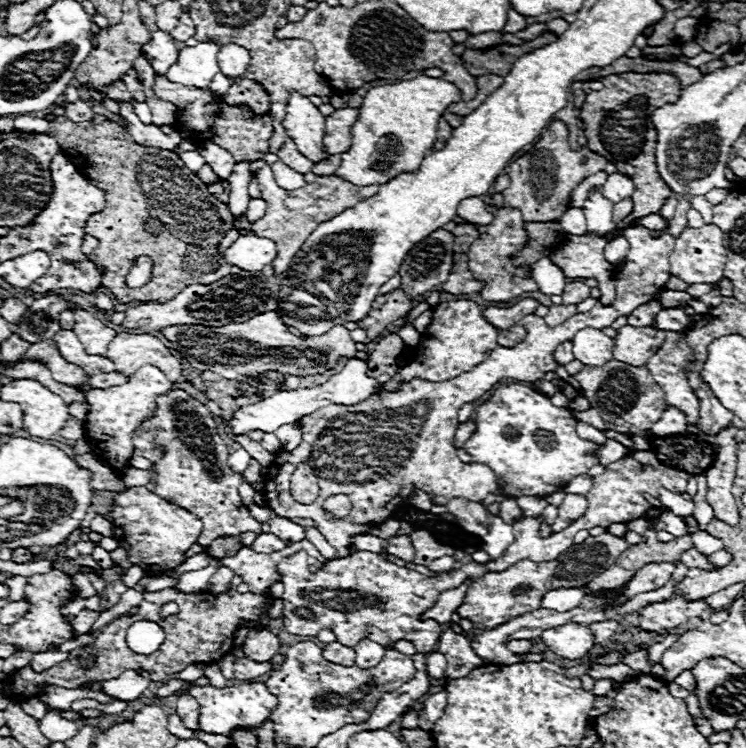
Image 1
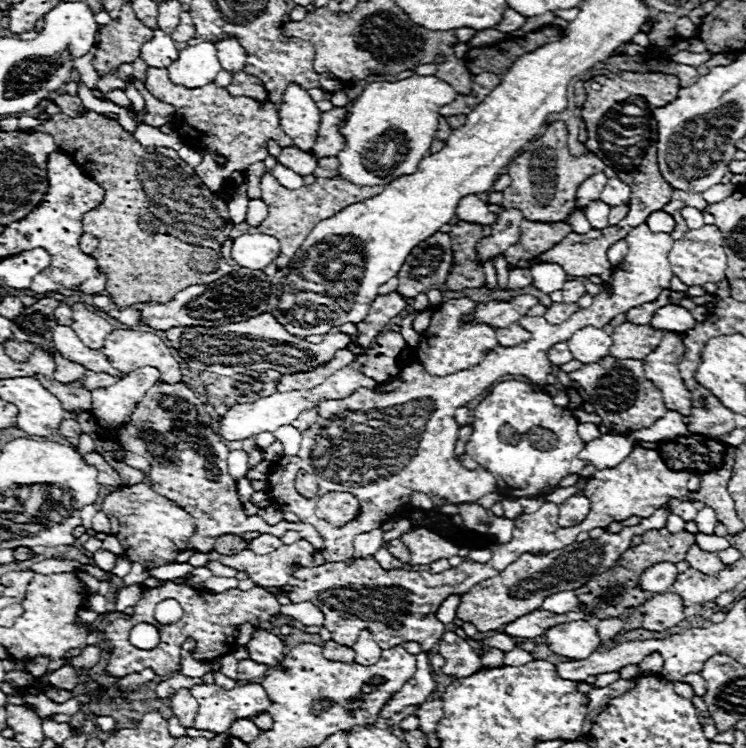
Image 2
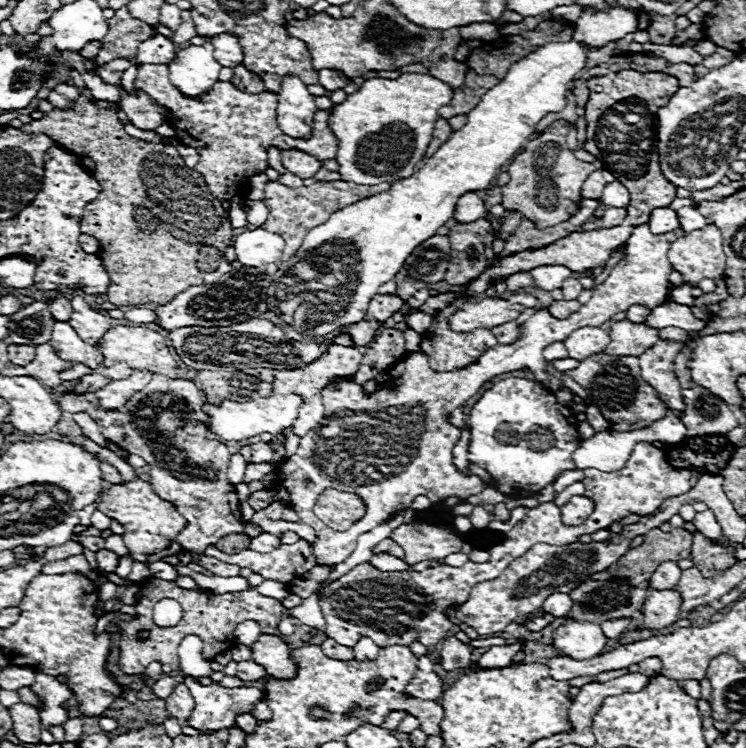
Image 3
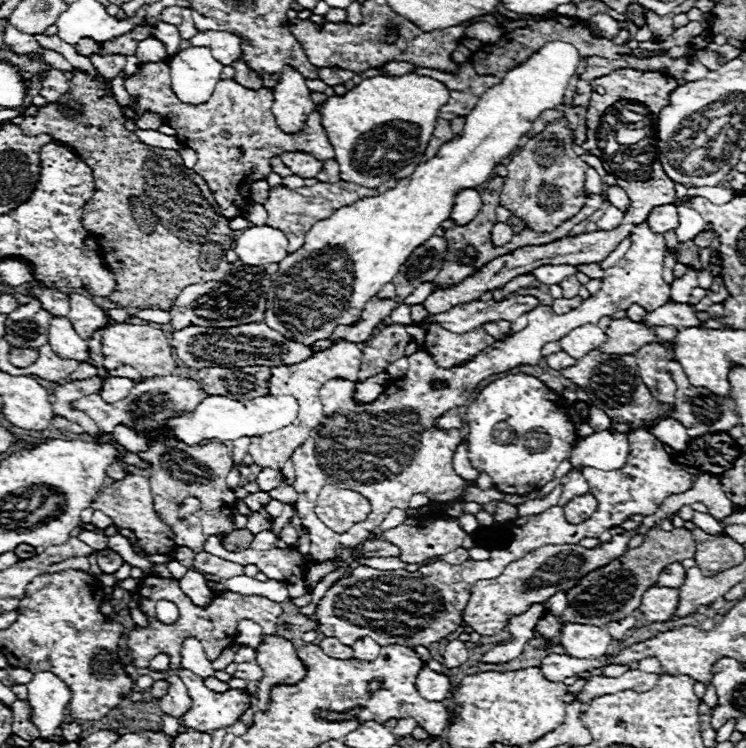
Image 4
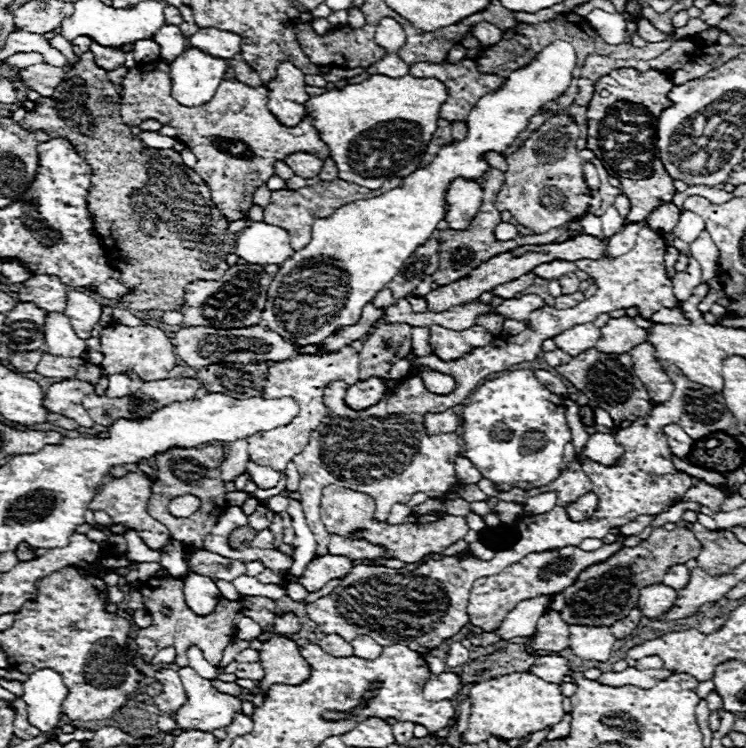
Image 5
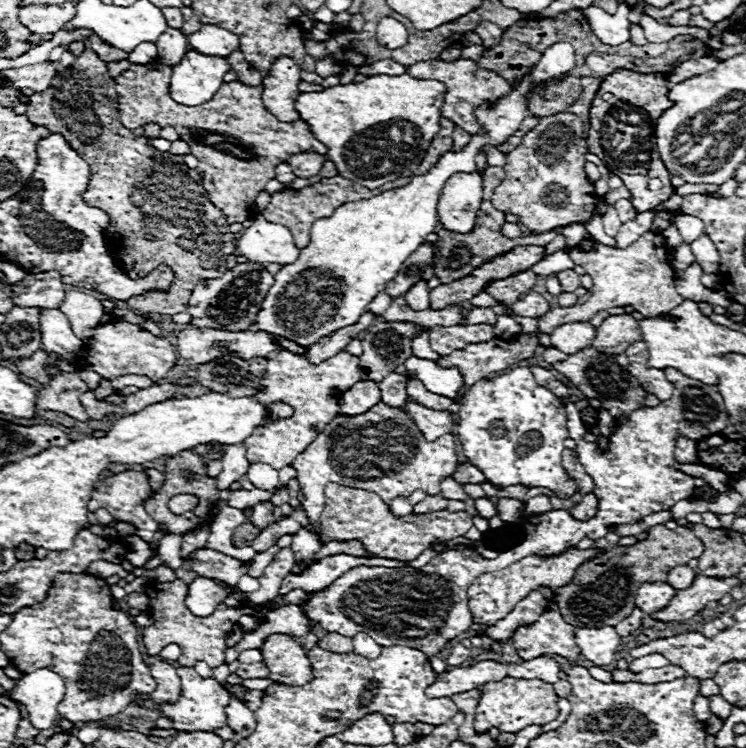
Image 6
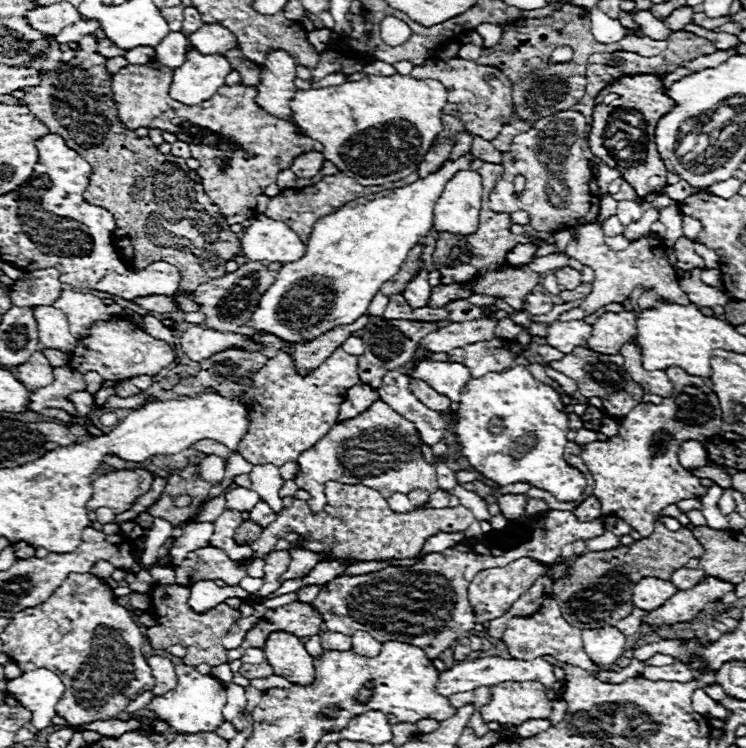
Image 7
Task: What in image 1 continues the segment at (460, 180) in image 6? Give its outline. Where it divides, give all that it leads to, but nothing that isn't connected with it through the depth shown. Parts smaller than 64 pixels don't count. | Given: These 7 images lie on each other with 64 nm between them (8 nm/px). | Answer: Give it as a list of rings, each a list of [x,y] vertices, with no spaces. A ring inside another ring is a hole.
[[[464,198],[458,206],[458,216],[470,224],[486,226],[494,220],[494,216],[486,210],[486,204],[480,198]]]

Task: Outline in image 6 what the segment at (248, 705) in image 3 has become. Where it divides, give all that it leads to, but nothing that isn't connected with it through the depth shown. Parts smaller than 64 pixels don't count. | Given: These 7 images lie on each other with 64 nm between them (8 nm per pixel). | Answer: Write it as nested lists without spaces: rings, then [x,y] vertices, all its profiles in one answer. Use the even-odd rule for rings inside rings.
[[[180,666],[176,668],[180,680],[182,680],[182,696],[176,704],[164,704],[160,706],[162,714],[166,718],[172,720],[174,730],[182,730],[182,732],[214,732],[216,728],[222,728],[228,724],[228,716],[224,712],[224,708],[230,702],[230,694],[222,688],[222,684],[214,678],[202,678],[194,672],[194,668],[188,666]]]

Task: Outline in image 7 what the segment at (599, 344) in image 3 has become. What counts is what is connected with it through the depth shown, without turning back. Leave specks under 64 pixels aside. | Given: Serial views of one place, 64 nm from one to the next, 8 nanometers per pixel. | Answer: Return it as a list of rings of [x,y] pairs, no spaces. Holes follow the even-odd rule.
[[[584,320],[552,322],[548,326],[546,344],[564,352],[564,354],[570,354],[570,350],[574,350],[576,346],[586,346],[590,332],[592,332],[592,326],[586,324]]]

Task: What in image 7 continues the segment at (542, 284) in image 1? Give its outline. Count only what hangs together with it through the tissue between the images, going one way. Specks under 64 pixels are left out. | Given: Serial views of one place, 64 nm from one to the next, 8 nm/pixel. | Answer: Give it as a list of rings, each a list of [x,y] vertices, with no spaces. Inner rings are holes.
[[[556,252],[556,254],[548,254],[542,258],[534,258],[528,268],[538,272],[538,274],[548,274],[550,270],[558,270],[562,266],[568,266],[568,256],[564,252]]]

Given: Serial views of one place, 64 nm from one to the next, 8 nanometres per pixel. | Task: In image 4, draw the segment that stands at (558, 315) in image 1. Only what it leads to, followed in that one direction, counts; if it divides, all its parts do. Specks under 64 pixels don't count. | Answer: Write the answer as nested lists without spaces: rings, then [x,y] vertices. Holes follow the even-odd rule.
[[[576,296],[576,298],[572,298],[572,300],[558,298],[558,300],[554,300],[554,304],[552,304],[552,310],[554,310],[556,314],[566,314],[566,312],[570,312],[570,310],[578,308],[580,304],[582,304],[582,298],[580,298],[580,296]]]

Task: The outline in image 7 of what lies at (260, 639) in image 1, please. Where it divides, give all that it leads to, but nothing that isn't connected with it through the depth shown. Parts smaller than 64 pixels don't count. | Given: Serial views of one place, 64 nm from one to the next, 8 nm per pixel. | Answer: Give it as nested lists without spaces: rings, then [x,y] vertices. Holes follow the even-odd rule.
[[[272,632],[262,650],[276,676],[298,686],[306,686],[314,680],[314,660],[296,636],[288,632]]]

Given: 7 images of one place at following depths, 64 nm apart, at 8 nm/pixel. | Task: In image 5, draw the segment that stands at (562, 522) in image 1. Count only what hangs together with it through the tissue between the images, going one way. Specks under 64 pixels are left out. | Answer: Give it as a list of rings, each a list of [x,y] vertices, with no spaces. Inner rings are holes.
[[[590,492],[578,498],[576,502],[572,502],[570,506],[566,506],[566,512],[570,514],[570,520],[586,520],[594,514],[596,506],[598,506],[598,498]]]

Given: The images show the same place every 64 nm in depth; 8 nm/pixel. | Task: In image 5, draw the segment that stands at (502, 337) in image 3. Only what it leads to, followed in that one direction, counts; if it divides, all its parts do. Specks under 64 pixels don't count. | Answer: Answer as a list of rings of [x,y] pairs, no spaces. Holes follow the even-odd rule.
[[[482,316],[482,318],[478,318],[476,320],[480,326],[484,326],[486,330],[490,330],[490,334],[494,334],[494,336],[498,336],[500,332],[502,332],[502,324],[504,324],[504,318],[502,316]]]

